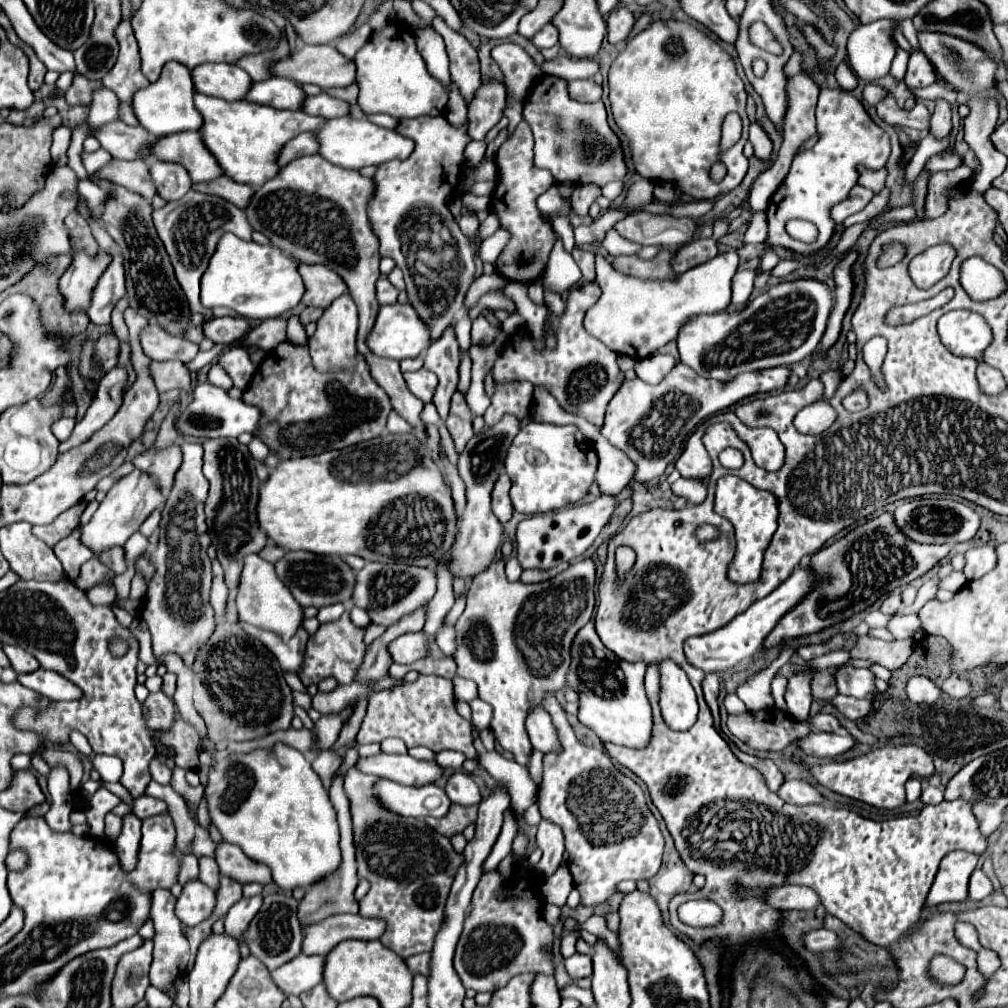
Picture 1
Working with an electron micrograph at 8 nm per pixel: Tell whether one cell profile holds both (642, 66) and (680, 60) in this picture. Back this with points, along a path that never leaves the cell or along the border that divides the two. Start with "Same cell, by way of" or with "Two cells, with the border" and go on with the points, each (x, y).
Same cell, by way of (661, 73)

